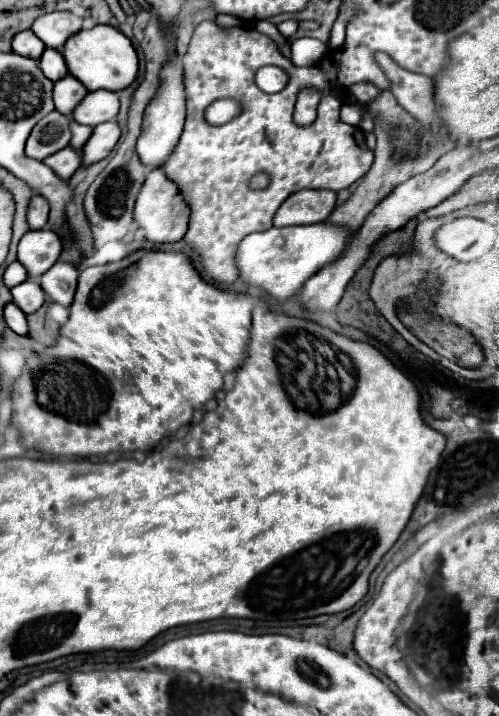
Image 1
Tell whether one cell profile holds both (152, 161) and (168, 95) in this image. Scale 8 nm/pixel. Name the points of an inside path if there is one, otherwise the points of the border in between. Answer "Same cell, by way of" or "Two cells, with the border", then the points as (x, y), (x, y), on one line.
Same cell, by way of (170, 116)

